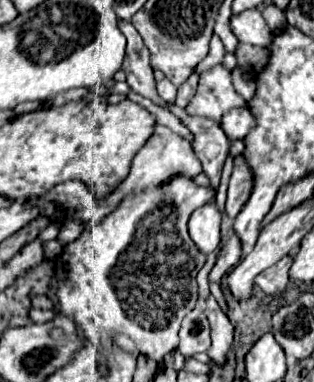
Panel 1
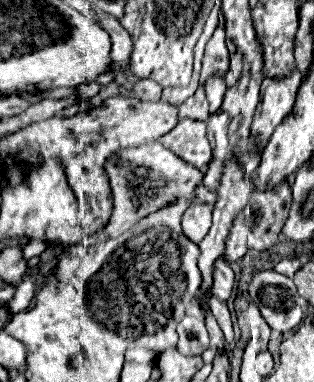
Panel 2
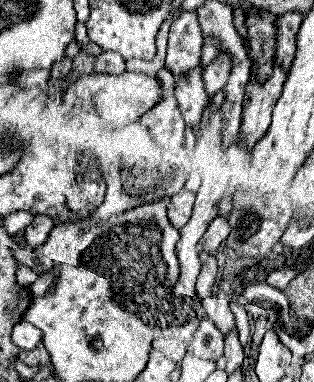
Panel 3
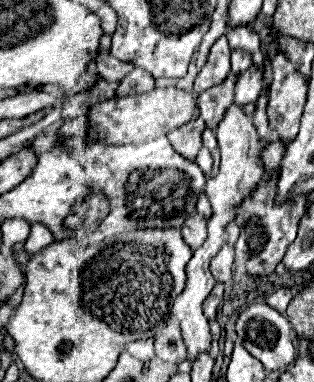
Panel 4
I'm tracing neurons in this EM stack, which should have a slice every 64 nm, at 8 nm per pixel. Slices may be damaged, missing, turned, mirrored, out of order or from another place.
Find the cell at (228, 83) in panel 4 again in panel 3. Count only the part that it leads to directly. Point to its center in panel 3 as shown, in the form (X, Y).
(192, 97)

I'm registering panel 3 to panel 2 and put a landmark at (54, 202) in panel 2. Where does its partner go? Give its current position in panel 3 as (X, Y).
(41, 182)

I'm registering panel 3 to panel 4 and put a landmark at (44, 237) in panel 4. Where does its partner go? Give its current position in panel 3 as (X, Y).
(43, 225)

